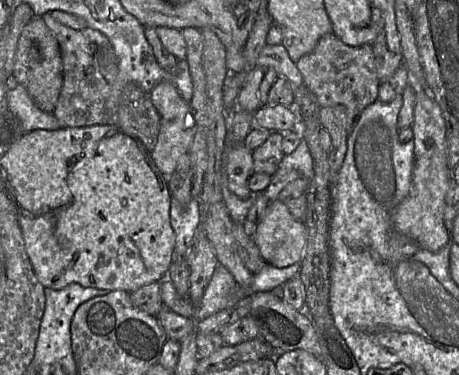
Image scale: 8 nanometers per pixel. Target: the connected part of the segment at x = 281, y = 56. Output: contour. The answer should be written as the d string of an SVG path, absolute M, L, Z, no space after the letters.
M265 45L257 58L256 65L265 69L273 68L279 77L287 79L293 88L304 84L299 69L283 45Z

